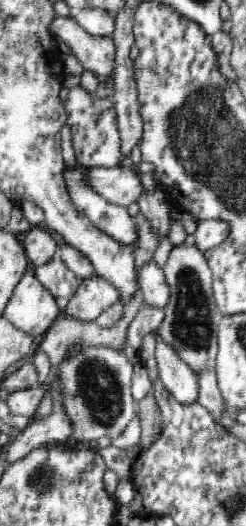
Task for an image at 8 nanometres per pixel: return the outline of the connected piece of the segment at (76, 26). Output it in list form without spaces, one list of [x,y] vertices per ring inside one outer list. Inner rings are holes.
[[[56,16],[52,19],[50,32],[58,40],[64,41],[72,49],[72,54],[84,69],[96,73],[100,83],[113,77],[115,63],[115,43],[113,36],[90,35],[74,18]]]

